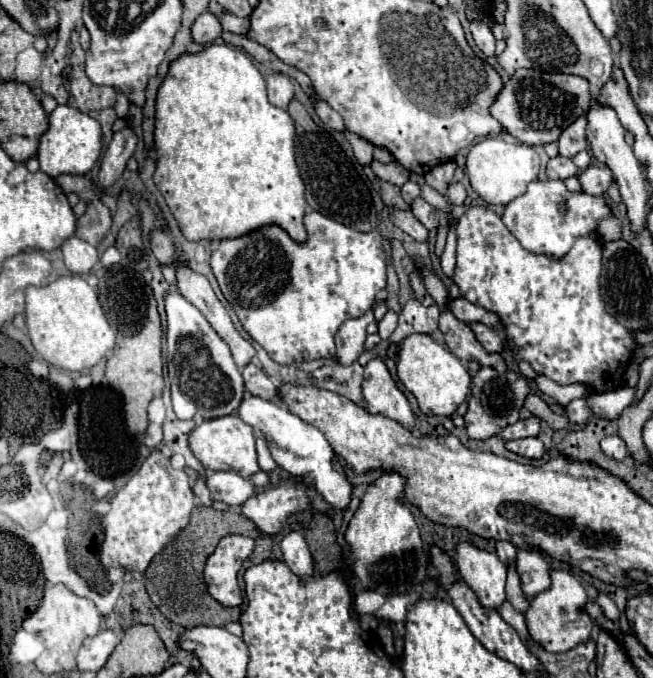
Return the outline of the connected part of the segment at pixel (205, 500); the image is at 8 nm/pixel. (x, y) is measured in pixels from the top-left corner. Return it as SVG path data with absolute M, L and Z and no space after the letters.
M200 476L198 480L196 480L196 484L194 484L194 494L200 498L200 502L204 504L204 506L212 506L212 498L210 498L210 490L206 488L206 484L204 484L204 478Z

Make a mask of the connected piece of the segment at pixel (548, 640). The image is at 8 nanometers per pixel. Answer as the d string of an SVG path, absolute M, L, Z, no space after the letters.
M552 570L550 580L552 580L552 586L530 600L530 608L526 610L524 616L526 616L526 626L530 636L544 650L564 652L580 642L586 642L594 622L584 612L580 612L580 608L588 602L588 598L582 584L572 574L568 574L566 570Z

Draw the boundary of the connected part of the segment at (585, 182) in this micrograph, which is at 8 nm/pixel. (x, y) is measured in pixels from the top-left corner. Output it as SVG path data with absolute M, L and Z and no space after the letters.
M588 166L586 172L578 176L578 180L582 184L582 190L592 196L602 196L614 182L612 170L608 170L608 166Z

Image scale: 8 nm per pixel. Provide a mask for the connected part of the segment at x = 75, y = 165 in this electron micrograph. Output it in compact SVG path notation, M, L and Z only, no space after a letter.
M56 106L56 110L48 118L48 130L40 138L38 146L40 170L50 178L58 178L60 174L86 176L100 158L102 152L100 138L102 138L100 124L94 118L78 112L72 106Z

